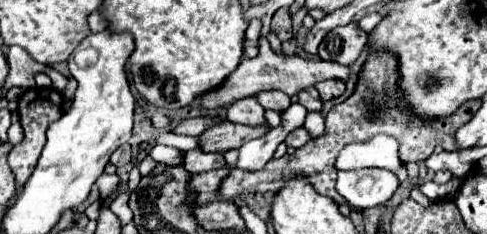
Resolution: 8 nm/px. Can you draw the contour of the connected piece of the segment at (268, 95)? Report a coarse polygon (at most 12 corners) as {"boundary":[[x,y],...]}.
{"boundary":[[259,91],[257,101],[265,109],[285,111],[291,99],[283,91]]}

